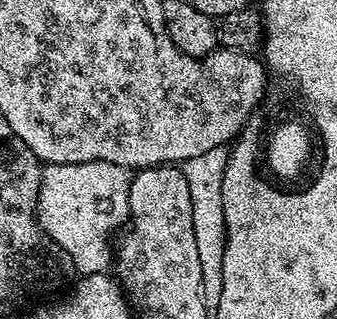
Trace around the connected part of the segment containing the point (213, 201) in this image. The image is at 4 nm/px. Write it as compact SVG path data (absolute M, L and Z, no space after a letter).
M221 145L181 166L186 177L188 195L192 201L192 231L196 237L196 255L202 272L202 288L207 294L217 294L222 287L222 255L226 245L226 228L222 219L222 172L226 166L227 146Z

